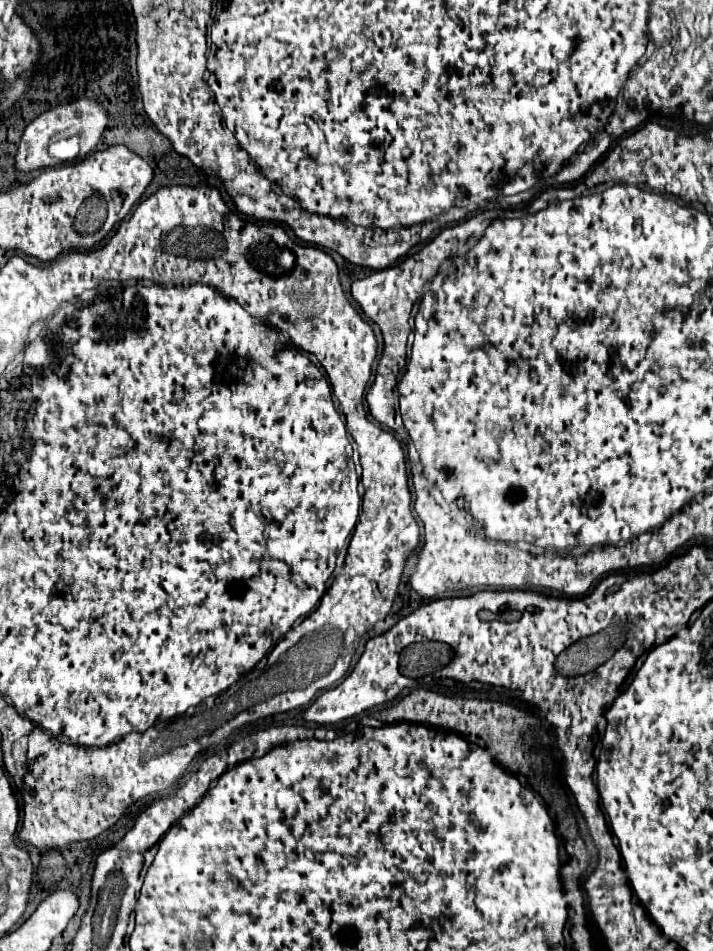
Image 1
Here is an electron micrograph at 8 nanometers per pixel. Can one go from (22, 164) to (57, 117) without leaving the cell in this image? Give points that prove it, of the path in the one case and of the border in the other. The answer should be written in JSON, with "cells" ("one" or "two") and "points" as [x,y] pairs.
{"cells":"one","points":[[25,165]]}

